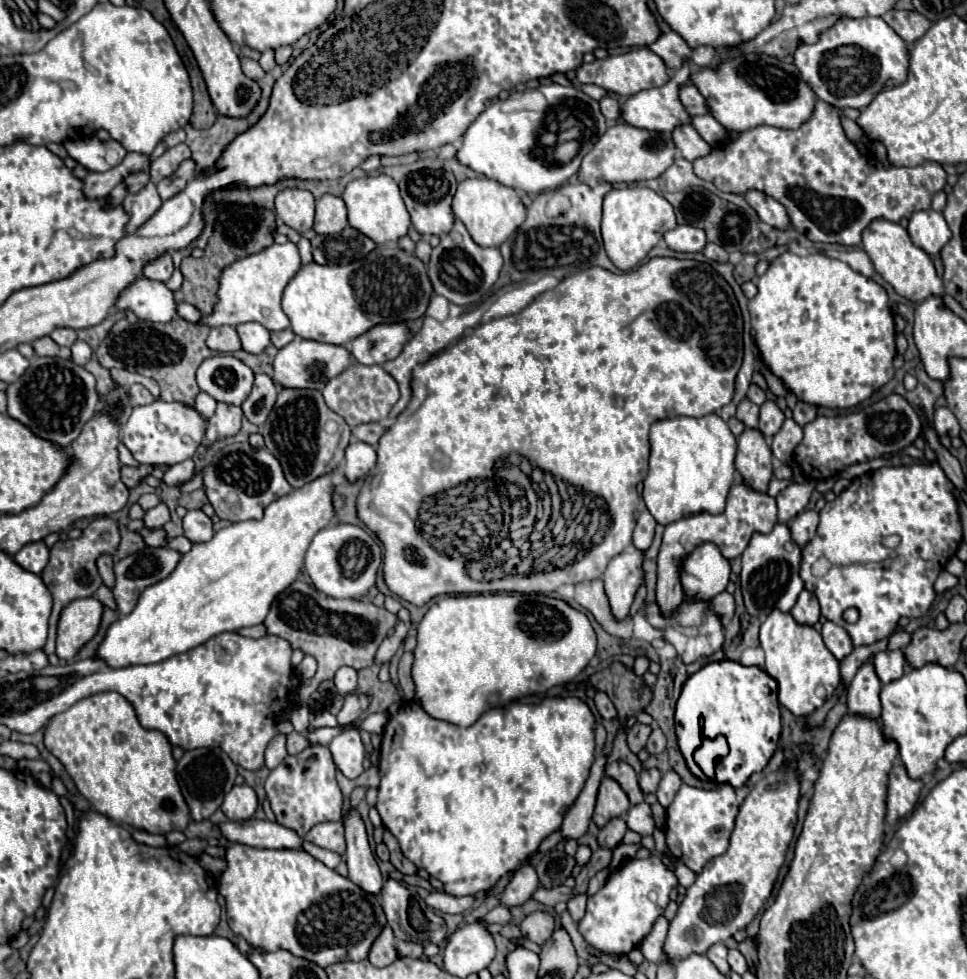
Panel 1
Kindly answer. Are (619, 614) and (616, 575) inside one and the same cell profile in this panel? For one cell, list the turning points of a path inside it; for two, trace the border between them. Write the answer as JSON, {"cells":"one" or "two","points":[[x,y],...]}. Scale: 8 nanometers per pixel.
{"cells":"one","points":[[618,595]]}

